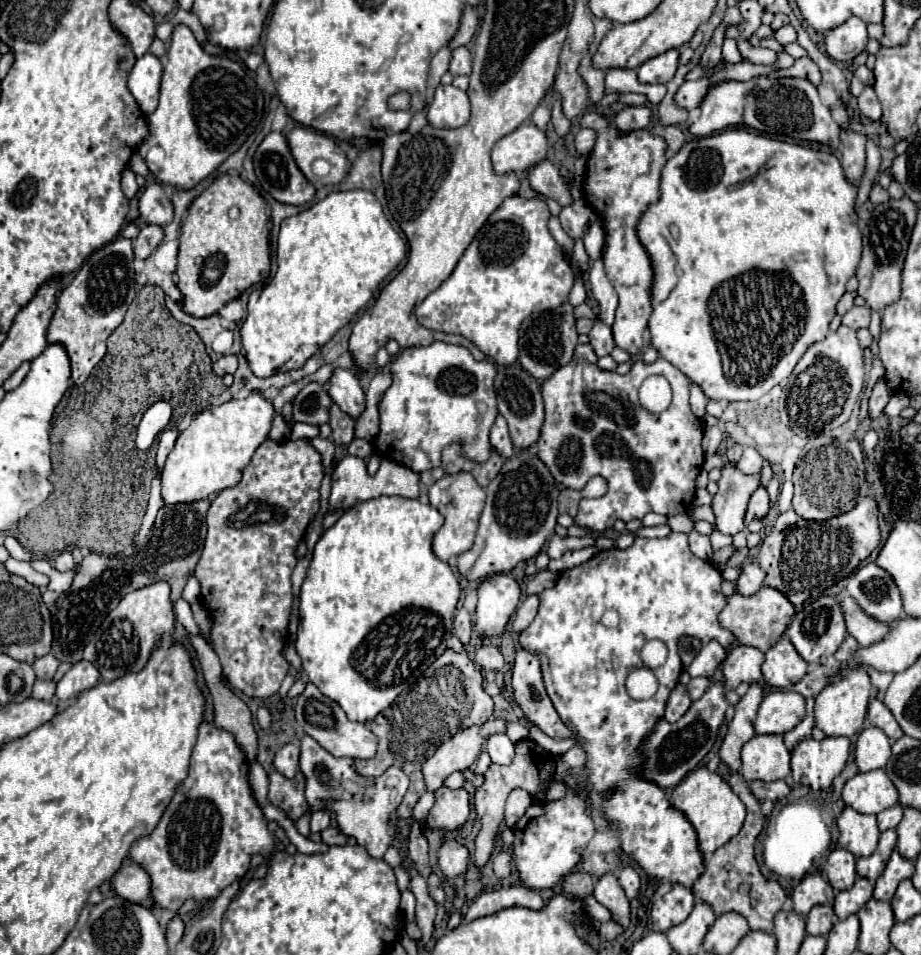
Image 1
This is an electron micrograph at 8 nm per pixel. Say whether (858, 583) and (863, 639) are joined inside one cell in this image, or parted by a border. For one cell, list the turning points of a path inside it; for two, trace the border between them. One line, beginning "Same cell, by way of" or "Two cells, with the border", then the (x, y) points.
Two cells, with the border (846, 591), (852, 596), (855, 604), (858, 604), (858, 607), (868, 617), (871, 617), (871, 620), (879, 621), (879, 624), (890, 624)

